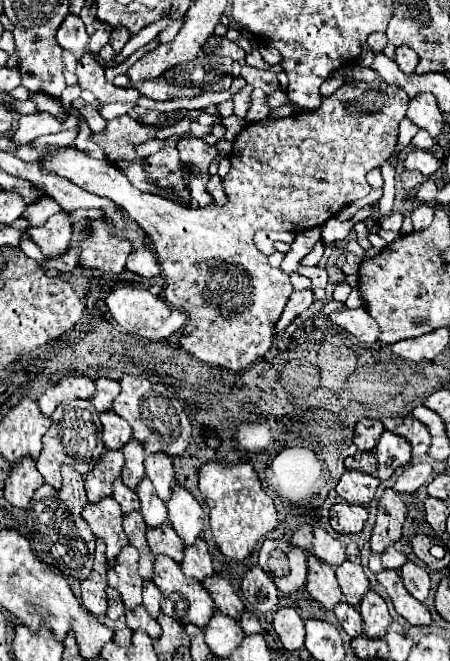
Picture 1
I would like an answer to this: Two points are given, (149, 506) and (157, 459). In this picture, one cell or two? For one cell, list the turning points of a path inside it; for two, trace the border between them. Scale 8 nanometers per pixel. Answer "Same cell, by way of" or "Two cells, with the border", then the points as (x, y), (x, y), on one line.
Two cells, with the border (145, 477), (149, 478), (149, 481), (153, 484), (157, 497), (163, 503), (167, 503)

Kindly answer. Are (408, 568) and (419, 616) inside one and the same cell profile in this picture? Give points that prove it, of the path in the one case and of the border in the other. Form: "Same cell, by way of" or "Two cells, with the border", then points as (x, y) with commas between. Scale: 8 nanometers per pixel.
Two cells, with the border (399, 571), (401, 581), (404, 583), (405, 589), (414, 598), (416, 598), (417, 601), (424, 603)

